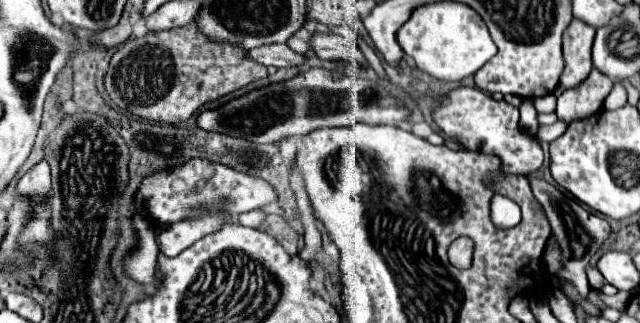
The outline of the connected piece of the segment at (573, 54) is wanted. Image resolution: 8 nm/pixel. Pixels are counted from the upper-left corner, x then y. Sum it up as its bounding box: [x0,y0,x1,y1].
[559,19,595,89]

